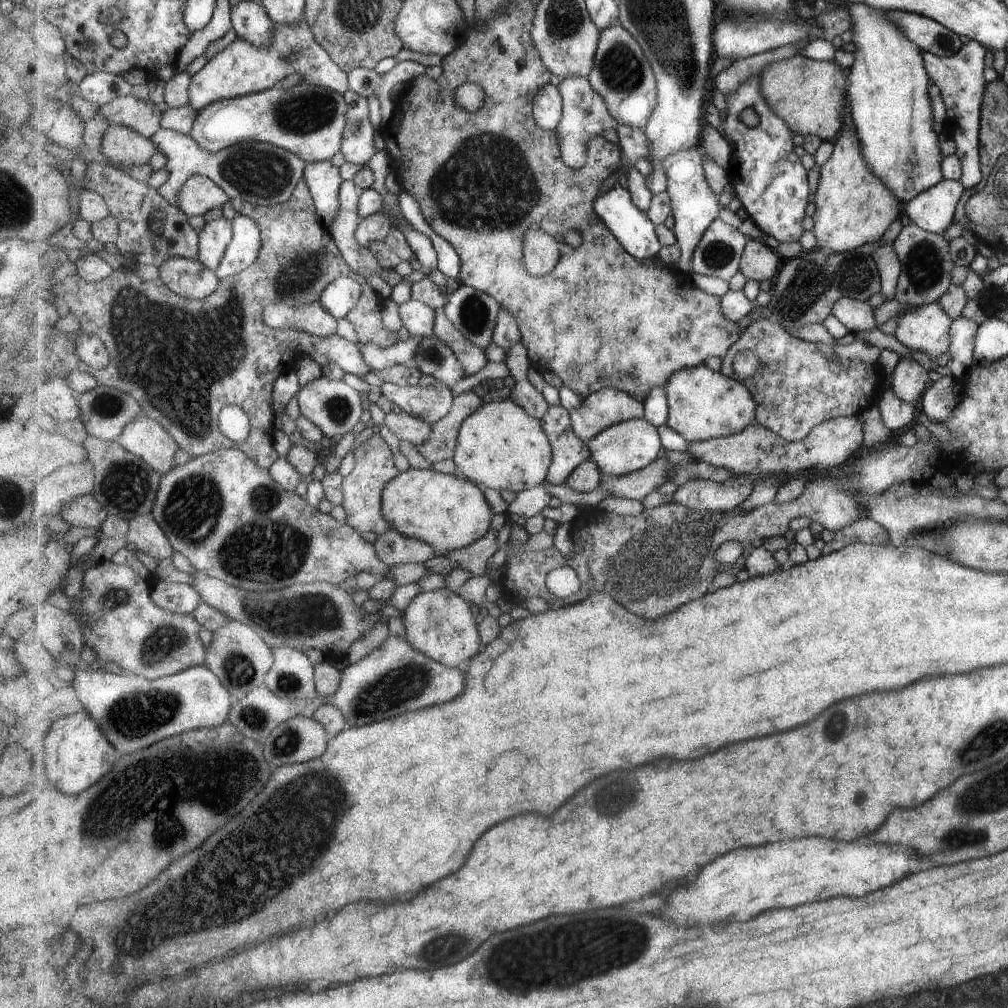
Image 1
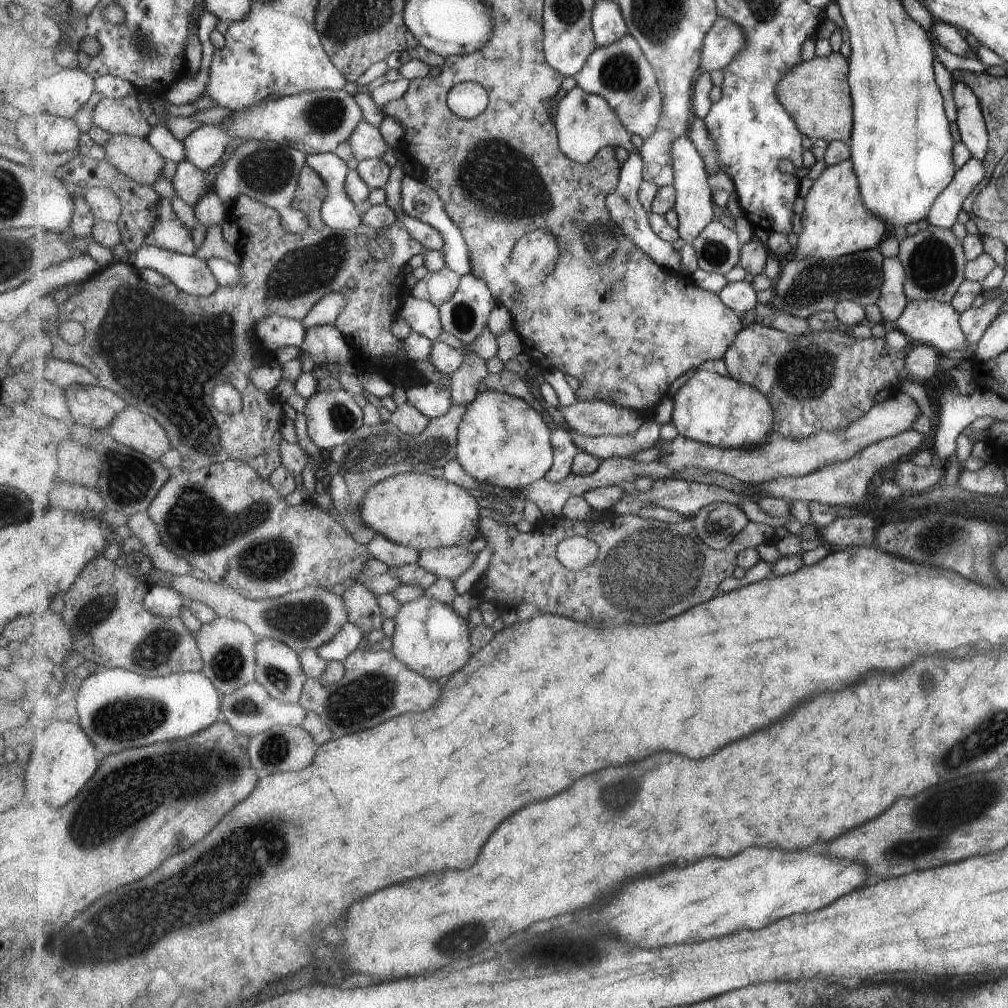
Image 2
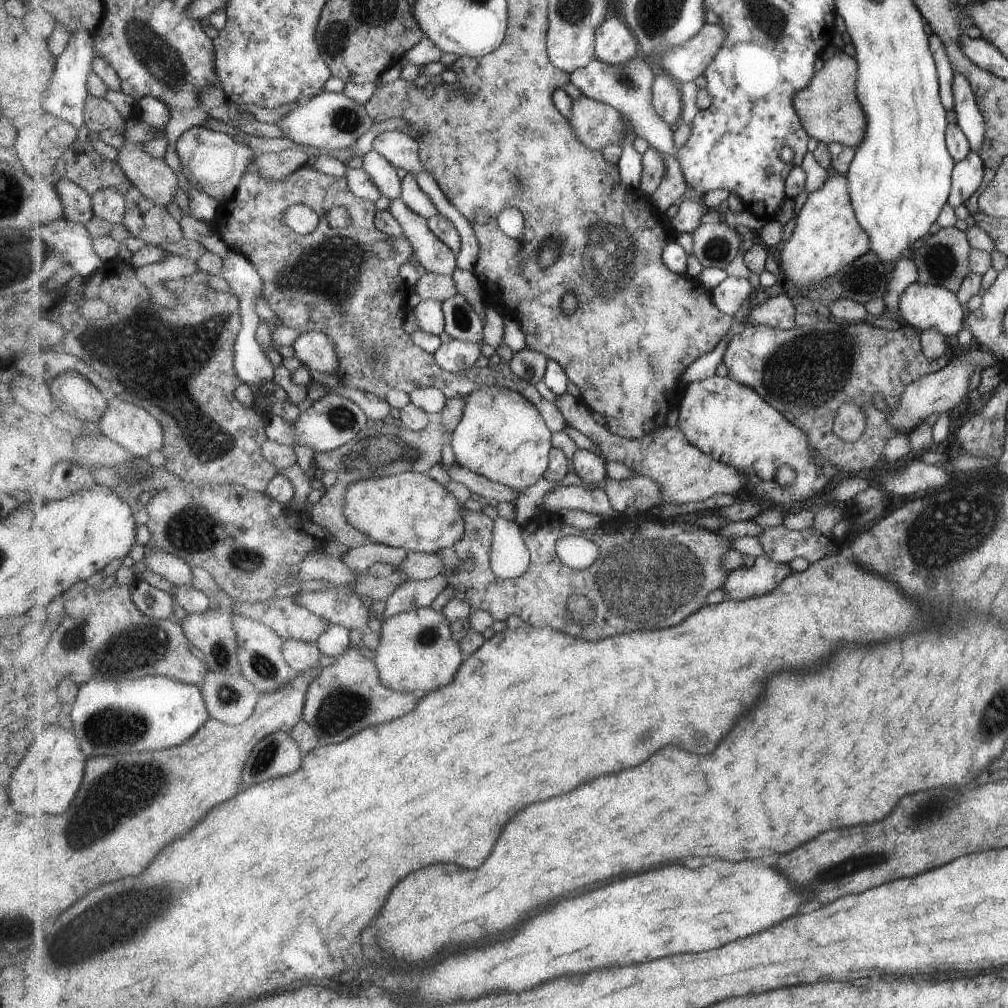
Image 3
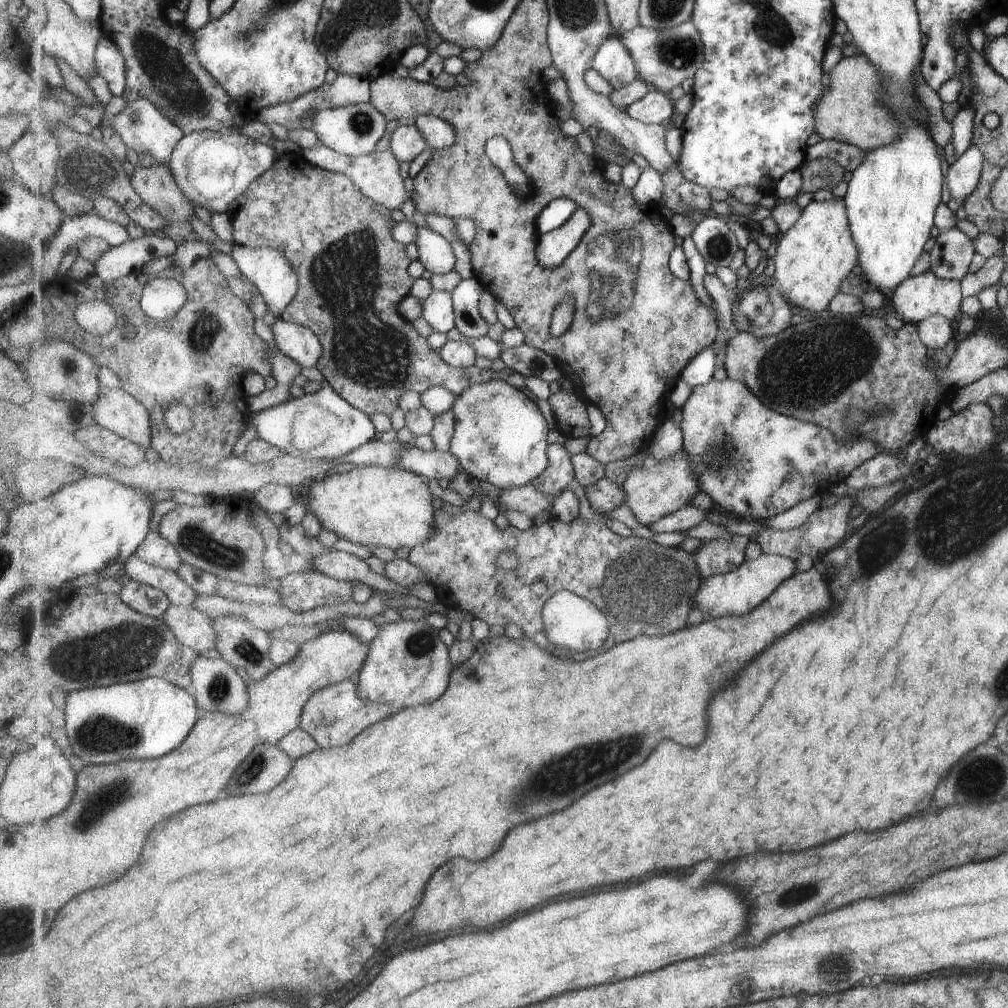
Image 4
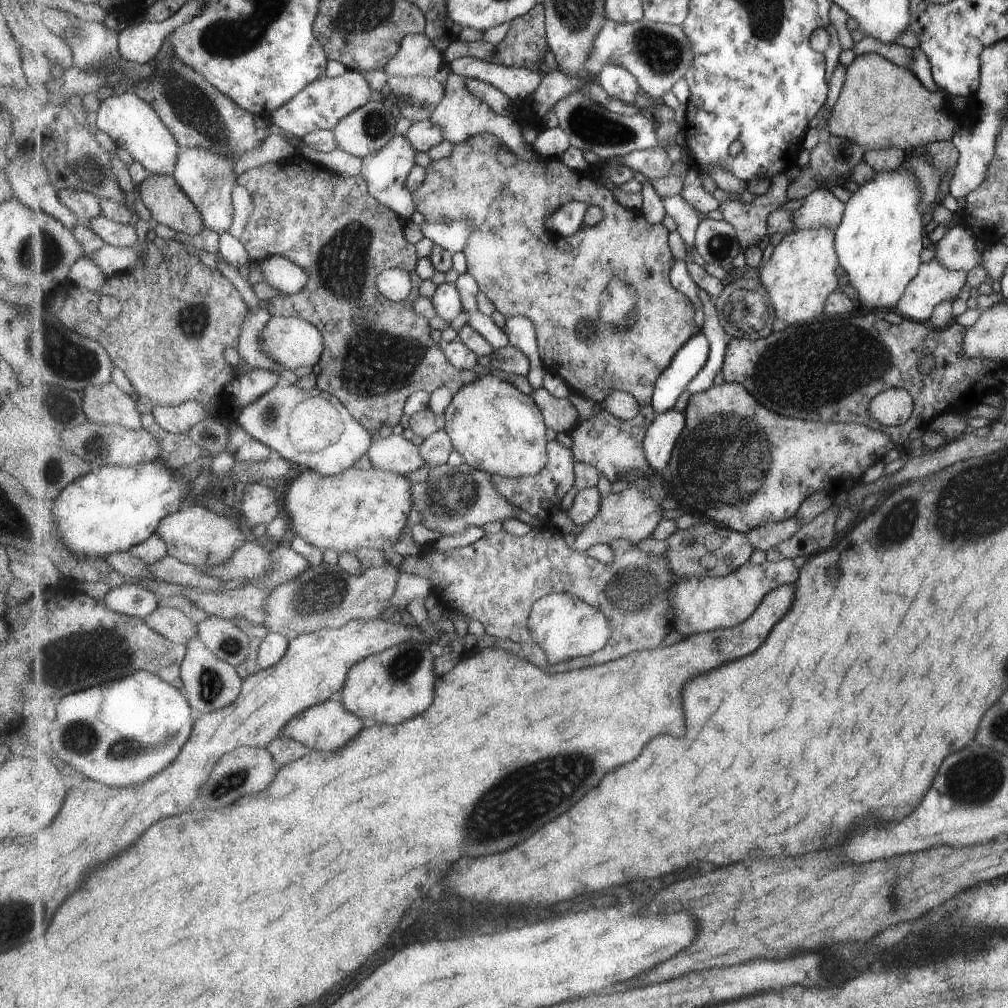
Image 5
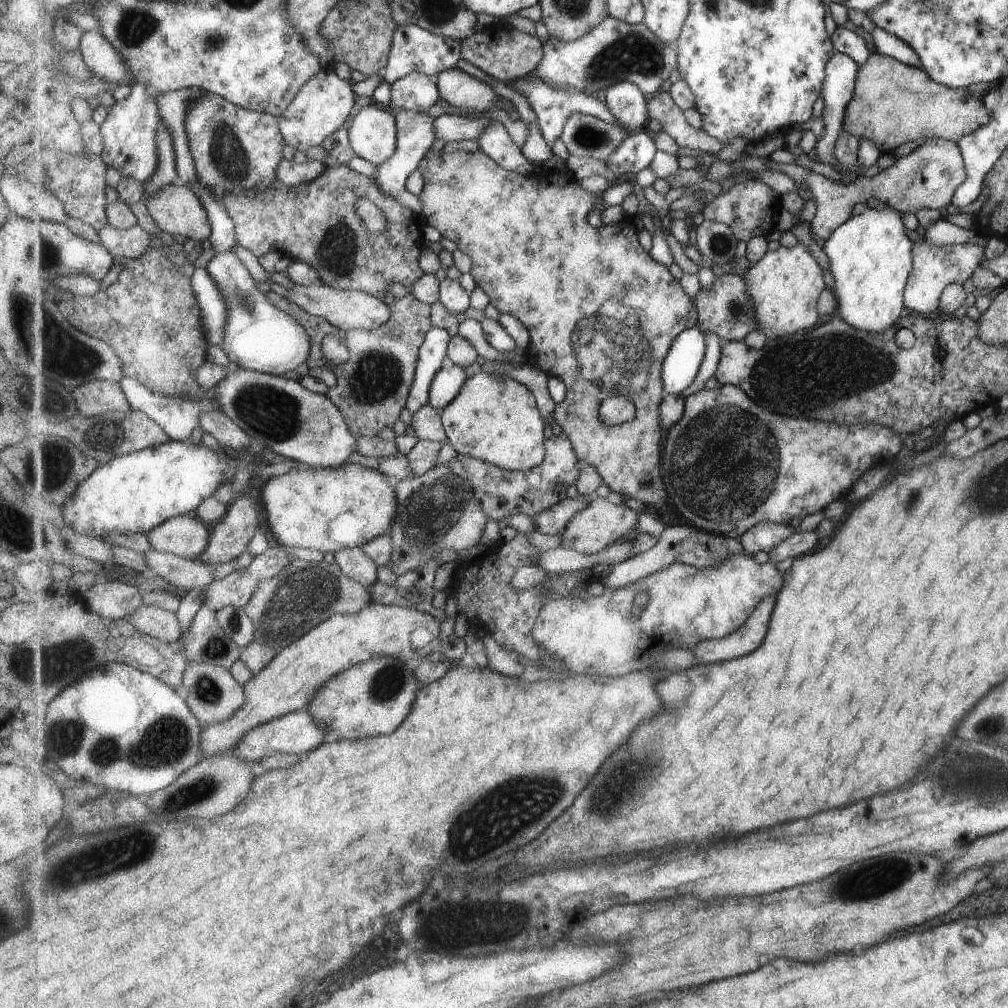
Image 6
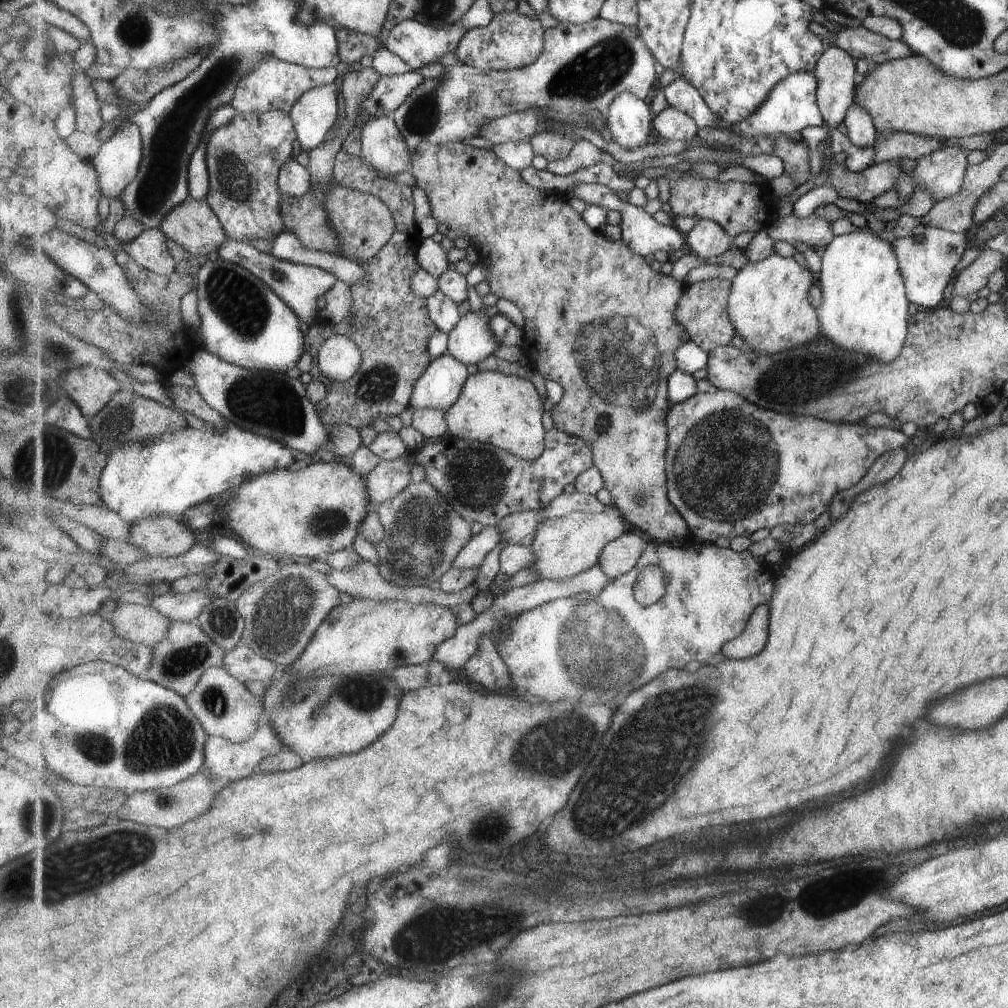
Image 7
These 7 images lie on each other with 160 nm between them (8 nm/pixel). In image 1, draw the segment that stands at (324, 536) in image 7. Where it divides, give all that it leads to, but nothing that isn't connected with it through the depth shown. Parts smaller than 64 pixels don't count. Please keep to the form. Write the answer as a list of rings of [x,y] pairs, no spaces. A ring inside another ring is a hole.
[[[412,467],[388,482],[382,509],[384,517],[401,534],[425,541],[440,552],[462,549],[477,542],[488,534],[489,520],[494,515],[477,483],[459,474]]]

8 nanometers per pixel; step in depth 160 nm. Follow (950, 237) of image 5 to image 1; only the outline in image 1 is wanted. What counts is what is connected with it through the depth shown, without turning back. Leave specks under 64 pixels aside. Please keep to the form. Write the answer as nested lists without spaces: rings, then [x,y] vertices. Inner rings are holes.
[[[917,225],[902,226],[892,247],[900,262],[900,273],[896,282],[894,299],[902,304],[902,310],[889,321],[877,326],[885,334],[893,334],[896,320],[905,312],[907,306],[914,308],[935,302],[951,285],[950,272],[955,266],[950,259],[949,242],[940,234],[927,232]]]

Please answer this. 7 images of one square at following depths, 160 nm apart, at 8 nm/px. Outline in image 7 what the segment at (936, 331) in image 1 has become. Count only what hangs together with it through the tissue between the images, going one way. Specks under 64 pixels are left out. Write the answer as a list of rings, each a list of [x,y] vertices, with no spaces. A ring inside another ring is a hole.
[[[923,226],[919,238],[913,234],[905,238],[896,238],[892,241],[896,250],[897,261],[900,264],[901,276],[904,277],[905,293],[908,294],[909,303],[919,309],[933,310],[944,304],[944,289],[949,284],[952,272],[961,259],[968,242],[964,232],[946,232],[945,230]]]

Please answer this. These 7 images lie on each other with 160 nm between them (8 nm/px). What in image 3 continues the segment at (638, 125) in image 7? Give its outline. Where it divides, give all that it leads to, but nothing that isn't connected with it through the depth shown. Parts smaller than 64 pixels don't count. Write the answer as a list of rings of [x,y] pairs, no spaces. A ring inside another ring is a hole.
[[[623,17],[609,18],[597,29],[595,58],[610,65],[624,65],[639,57],[636,34]]]

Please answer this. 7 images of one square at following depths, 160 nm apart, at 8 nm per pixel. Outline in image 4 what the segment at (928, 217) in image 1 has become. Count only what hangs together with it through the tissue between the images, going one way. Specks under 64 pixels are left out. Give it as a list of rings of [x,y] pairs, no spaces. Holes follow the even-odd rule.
[[[971,141],[963,151],[963,154],[949,166],[946,174],[949,198],[962,202],[977,186],[981,169],[981,152],[977,145]]]

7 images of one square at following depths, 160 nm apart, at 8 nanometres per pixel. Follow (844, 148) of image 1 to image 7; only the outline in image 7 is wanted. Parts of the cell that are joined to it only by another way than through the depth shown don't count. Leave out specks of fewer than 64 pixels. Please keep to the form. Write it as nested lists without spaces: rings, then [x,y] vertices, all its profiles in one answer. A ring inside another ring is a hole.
[[[774,253],[762,262],[750,262],[735,276],[729,315],[746,348],[763,354],[777,354],[819,338],[820,317],[809,295],[812,286],[818,282],[813,280],[813,272],[806,267],[792,257]]]

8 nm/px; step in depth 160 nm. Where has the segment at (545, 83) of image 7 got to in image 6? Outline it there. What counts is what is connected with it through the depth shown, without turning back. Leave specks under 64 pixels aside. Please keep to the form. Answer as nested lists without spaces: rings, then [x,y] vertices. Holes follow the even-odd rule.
[[[608,16],[599,26],[580,39],[566,41],[549,34],[544,44],[545,56],[539,67],[523,76],[536,77],[554,87],[573,87],[596,96],[601,89],[621,81],[636,84],[648,97],[657,94],[665,80],[677,71],[679,56],[676,48],[665,43],[644,22],[629,24]],[[402,109],[395,111],[396,123],[398,126],[398,145],[396,153],[384,163],[377,165],[378,173],[374,177],[376,183],[383,192],[393,195],[394,199],[402,205],[410,208],[417,216],[421,215],[424,209],[420,195],[409,192],[405,188],[407,178],[413,170],[420,168],[421,161],[428,154],[429,148],[437,142],[435,121],[436,118],[427,114],[427,111],[414,111],[413,109]]]

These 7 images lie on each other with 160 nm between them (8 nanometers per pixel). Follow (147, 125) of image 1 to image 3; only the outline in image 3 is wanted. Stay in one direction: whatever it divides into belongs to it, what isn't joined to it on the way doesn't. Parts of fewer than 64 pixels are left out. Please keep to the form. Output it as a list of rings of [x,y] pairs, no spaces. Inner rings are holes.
[[[91,94],[86,98],[84,115],[87,128],[97,134],[111,129],[124,131],[127,120],[111,102]]]

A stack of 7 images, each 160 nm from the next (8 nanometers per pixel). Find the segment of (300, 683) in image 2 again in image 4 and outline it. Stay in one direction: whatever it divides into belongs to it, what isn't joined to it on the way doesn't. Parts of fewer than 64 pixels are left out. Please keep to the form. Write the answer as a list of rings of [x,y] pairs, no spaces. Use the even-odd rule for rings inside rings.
[[[225,615],[213,620],[213,624],[217,633],[215,650],[229,664],[244,668],[249,679],[264,679],[278,667],[270,654],[273,639],[269,638],[269,631],[257,628],[250,620],[240,616]]]

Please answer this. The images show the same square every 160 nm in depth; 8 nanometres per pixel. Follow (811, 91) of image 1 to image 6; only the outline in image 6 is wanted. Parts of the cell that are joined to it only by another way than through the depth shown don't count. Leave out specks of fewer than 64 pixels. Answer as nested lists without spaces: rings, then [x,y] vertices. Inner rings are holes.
[[[871,53],[868,55],[867,60],[858,66],[856,77],[854,80],[854,89],[851,92],[851,100],[847,102],[845,105],[845,112],[843,112],[843,122],[842,122],[842,130],[848,133],[851,133],[853,136],[857,138],[859,136],[863,138],[868,138],[871,142],[875,145],[875,148],[882,154],[891,154],[895,152],[896,148],[903,144],[903,142],[909,142],[916,139],[943,139],[946,141],[953,141],[959,140],[962,136],[966,134],[972,133],[974,130],[977,130],[979,126],[983,126],[987,124],[989,120],[991,120],[991,111],[986,109],[981,102],[983,95],[988,91],[990,86],[993,84],[991,83],[975,83],[969,85],[968,87],[963,88],[949,88],[945,85],[939,84],[934,81],[932,78],[928,76],[928,73],[924,71],[921,67],[915,68],[906,64],[903,64],[901,61],[895,60],[894,58],[880,55],[879,53]]]

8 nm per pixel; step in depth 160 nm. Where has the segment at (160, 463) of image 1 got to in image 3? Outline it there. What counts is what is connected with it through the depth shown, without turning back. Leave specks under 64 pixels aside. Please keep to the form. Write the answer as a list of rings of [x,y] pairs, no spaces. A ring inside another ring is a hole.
[[[111,395],[108,410],[100,418],[105,436],[116,440],[137,458],[146,458],[164,445],[164,428],[148,410]]]

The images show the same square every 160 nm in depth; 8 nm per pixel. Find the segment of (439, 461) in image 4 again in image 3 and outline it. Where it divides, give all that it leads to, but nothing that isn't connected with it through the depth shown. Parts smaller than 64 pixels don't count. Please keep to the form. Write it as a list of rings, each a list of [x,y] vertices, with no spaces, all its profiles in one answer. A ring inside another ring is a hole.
[[[440,464],[442,468],[446,470],[448,476],[453,480],[455,483],[460,483],[466,486],[466,488],[470,492],[475,492],[484,502],[489,503],[498,503],[498,502],[513,502],[513,498],[519,494],[518,489],[511,488],[510,486],[504,485],[503,483],[496,483],[495,481],[489,480],[487,477],[483,475],[477,474],[468,468],[462,467],[461,465],[457,464],[452,467],[445,467]]]

